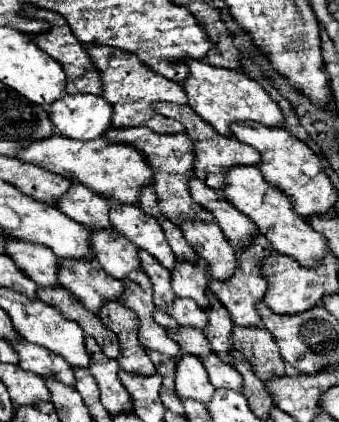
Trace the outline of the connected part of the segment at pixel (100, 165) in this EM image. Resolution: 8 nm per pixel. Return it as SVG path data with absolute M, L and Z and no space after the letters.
M53 134L53 138L43 138L41 142L33 142L17 154L19 160L41 166L53 174L77 180L105 198L115 198L123 204L135 204L143 186L149 186L153 180L153 170L147 166L147 160L137 152L137 148L127 144L109 144L105 138L95 138L93 142L73 142L63 134Z

